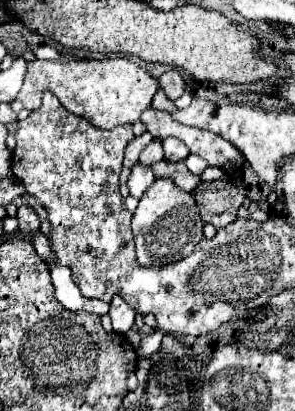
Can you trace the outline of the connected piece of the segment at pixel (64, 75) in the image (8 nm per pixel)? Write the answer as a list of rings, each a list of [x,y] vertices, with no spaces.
[[[83,58],[83,60],[33,60],[27,62],[25,84],[17,94],[17,100],[23,102],[27,110],[35,110],[41,104],[43,90],[53,90],[65,108],[85,120],[91,120],[95,128],[113,130],[115,126],[133,124],[139,120],[141,112],[151,106],[159,82],[145,72],[139,64],[129,58]]]

